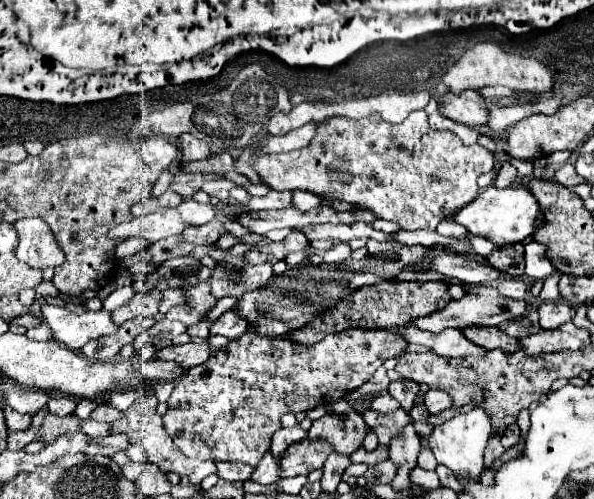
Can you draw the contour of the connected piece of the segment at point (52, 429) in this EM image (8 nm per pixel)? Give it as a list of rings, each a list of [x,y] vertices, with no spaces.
[[[47,413],[41,427],[39,427],[39,435],[41,435],[41,443],[53,443],[59,435],[65,435],[67,431],[79,431],[79,425],[83,421],[73,413],[73,415],[65,415],[65,417],[59,417],[59,415],[51,415]]]

